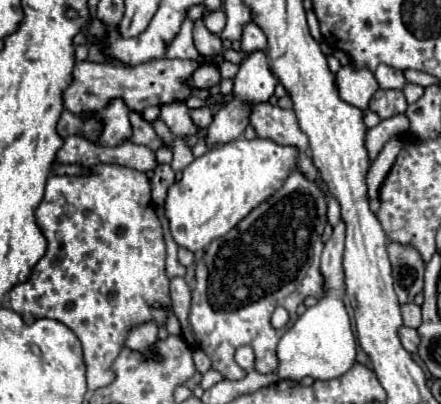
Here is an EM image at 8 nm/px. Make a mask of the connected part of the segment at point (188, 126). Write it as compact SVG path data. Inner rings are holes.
M171 103L171 105L161 105L161 115L159 115L167 127L171 129L173 135L183 137L183 135L193 135L199 127L191 121L189 117L189 107L185 103Z

